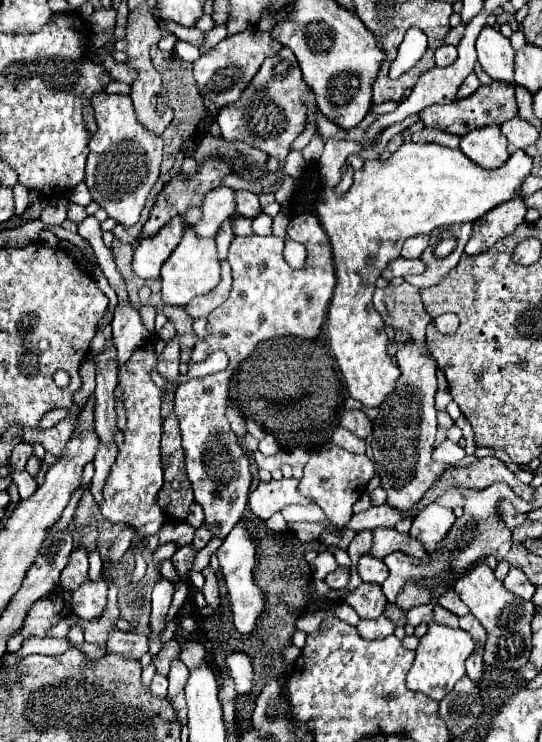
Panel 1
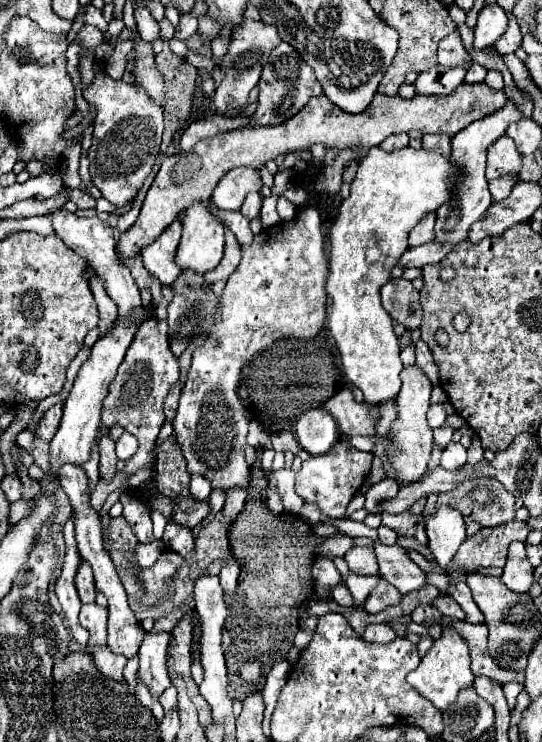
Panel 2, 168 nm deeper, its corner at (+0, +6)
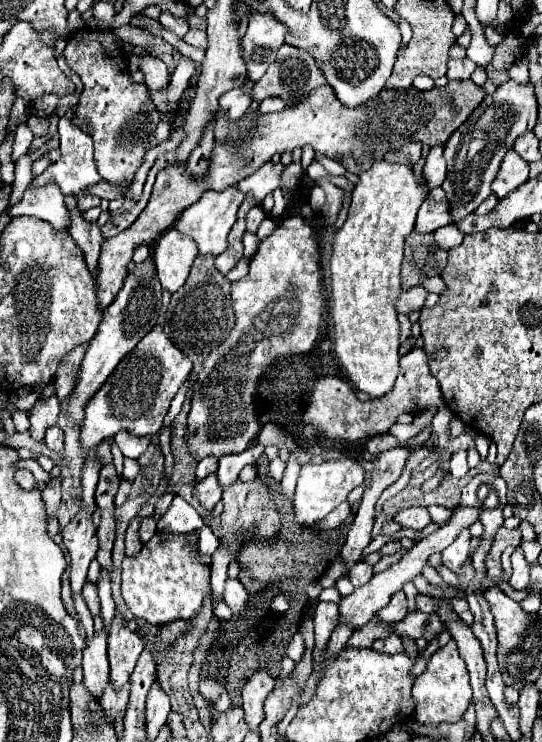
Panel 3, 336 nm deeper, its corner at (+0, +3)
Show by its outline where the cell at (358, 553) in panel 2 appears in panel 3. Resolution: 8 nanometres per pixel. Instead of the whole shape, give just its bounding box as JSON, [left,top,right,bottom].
[349,562,373,588]

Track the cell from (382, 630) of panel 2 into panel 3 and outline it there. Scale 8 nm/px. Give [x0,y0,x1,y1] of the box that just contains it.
[373,634,403,654]

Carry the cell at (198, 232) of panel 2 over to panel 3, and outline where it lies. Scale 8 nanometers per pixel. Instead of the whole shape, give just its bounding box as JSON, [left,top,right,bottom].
[175,186,245,256]

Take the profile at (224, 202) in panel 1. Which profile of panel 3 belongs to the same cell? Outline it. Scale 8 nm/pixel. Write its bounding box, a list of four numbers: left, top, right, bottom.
[237,162,285,202]

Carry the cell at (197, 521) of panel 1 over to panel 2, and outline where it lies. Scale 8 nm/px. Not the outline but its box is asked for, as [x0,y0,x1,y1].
[189,475,211,501]

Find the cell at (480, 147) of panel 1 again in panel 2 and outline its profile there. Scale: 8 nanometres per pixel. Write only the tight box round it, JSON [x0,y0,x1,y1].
[487,135,521,179]

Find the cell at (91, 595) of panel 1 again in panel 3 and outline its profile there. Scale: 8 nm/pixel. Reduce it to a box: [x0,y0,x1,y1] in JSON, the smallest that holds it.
[83,630,109,700]

